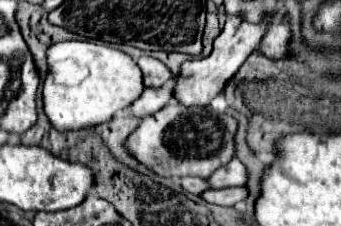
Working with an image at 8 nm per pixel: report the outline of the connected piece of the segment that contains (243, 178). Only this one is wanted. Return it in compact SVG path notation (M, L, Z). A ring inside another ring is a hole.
M232 158L226 166L222 166L220 170L216 170L210 180L212 188L228 188L228 186L246 186L248 182L248 172L246 172L246 166L238 160L238 158Z

